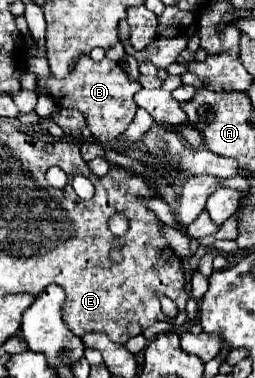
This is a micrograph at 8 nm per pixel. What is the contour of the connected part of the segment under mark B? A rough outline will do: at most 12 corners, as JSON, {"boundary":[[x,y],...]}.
{"boundary":[[84,55],[68,77],[38,77],[58,107],[80,111],[104,147],[138,109],[116,61]]}

